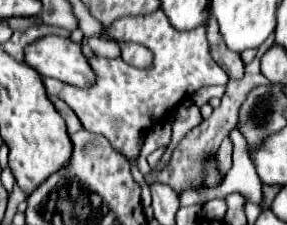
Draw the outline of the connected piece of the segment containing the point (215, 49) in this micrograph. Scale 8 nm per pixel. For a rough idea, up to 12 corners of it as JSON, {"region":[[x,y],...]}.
{"region":[[215,16],[207,22],[213,60],[229,74],[243,76],[243,60],[225,48]]}

